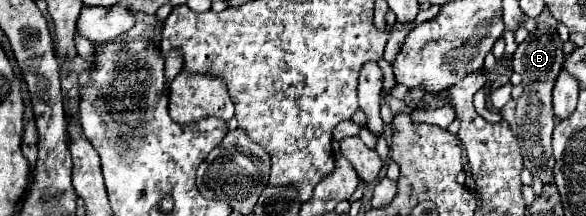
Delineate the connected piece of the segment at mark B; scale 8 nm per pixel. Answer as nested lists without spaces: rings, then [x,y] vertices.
[[[537,23],[535,29],[529,31],[527,39],[519,43],[515,55],[513,55],[513,71],[519,71],[523,77],[523,95],[517,99],[515,107],[515,121],[517,121],[517,141],[521,147],[523,163],[525,167],[533,173],[539,175],[543,183],[549,183],[555,173],[555,157],[551,151],[551,133],[555,129],[555,115],[553,115],[553,105],[551,105],[551,89],[561,73],[563,65],[563,41],[557,35],[555,27],[547,23]]]

